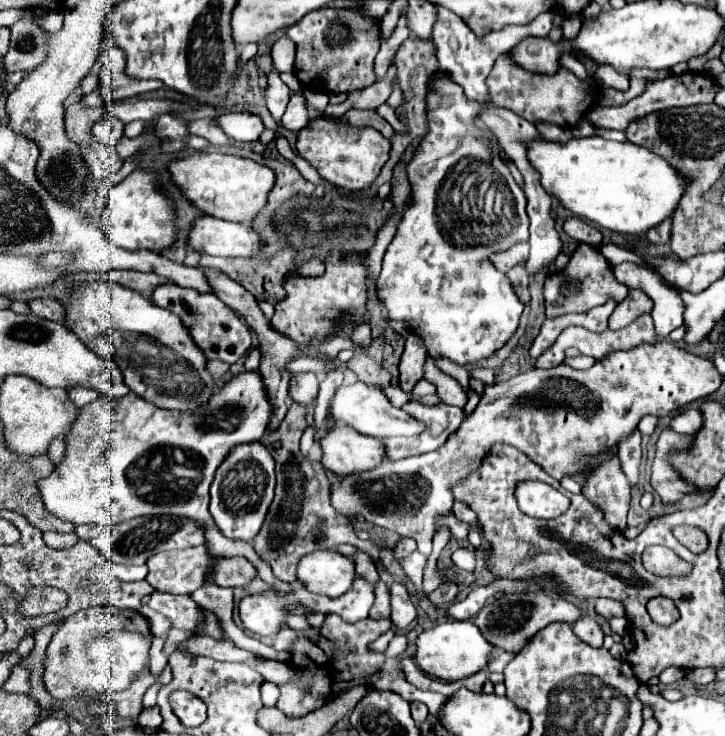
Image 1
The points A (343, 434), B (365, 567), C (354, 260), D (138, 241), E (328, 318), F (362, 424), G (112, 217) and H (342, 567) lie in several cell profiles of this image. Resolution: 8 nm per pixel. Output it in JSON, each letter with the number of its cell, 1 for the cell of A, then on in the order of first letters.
{"A":1,"B":2,"C":3,"D":4,"E":3,"F":5,"G":4,"H":6}

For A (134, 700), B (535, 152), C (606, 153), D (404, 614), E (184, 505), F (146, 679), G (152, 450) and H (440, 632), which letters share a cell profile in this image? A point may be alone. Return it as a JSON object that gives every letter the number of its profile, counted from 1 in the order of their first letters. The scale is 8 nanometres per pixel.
{"A":1,"B":2,"C":2,"D":3,"E":4,"F":1,"G":4,"H":5}

